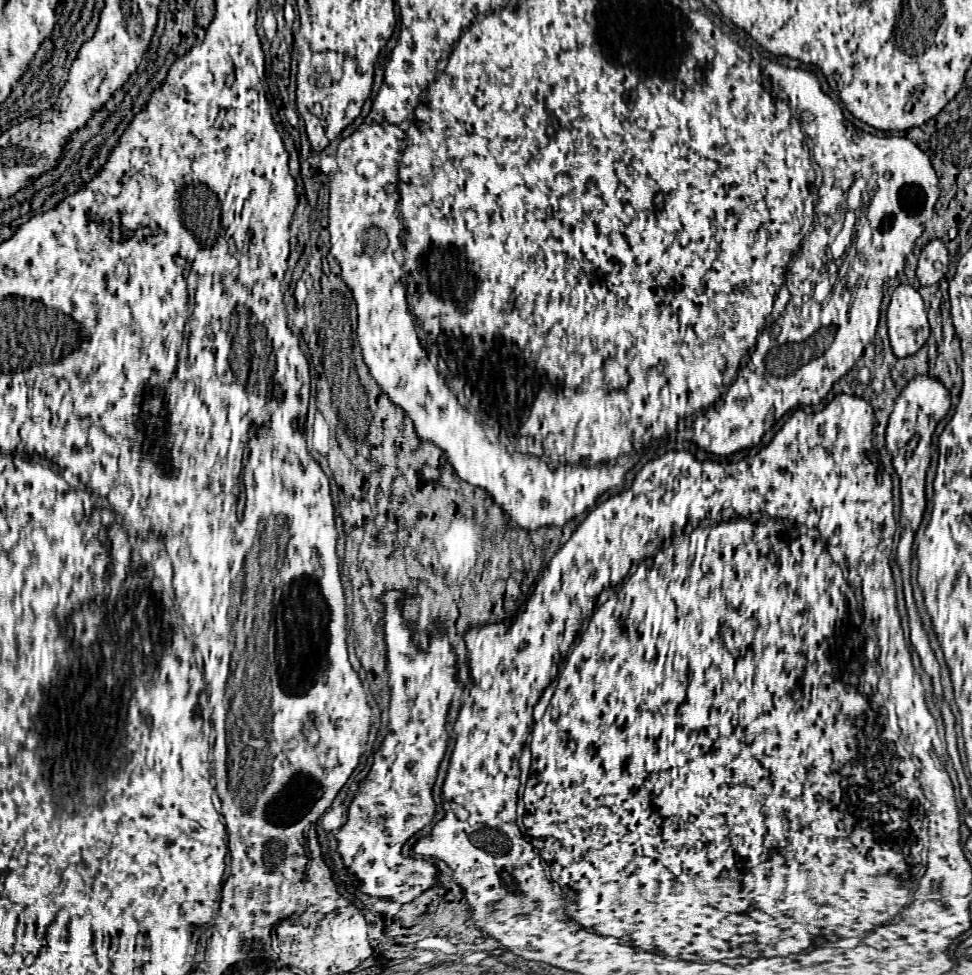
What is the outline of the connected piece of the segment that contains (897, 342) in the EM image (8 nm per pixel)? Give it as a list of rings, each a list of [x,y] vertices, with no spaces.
[[[899,284],[891,294],[887,308],[887,328],[893,354],[907,358],[915,354],[929,338],[927,310],[921,294],[911,284]]]

